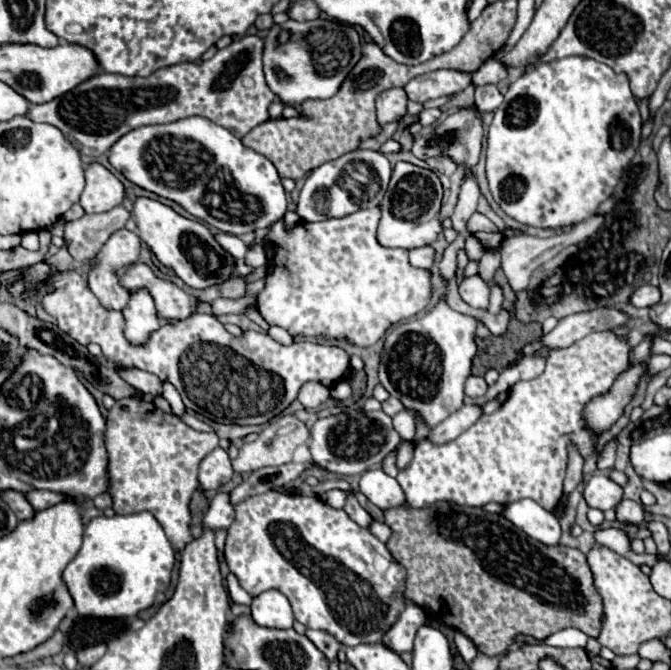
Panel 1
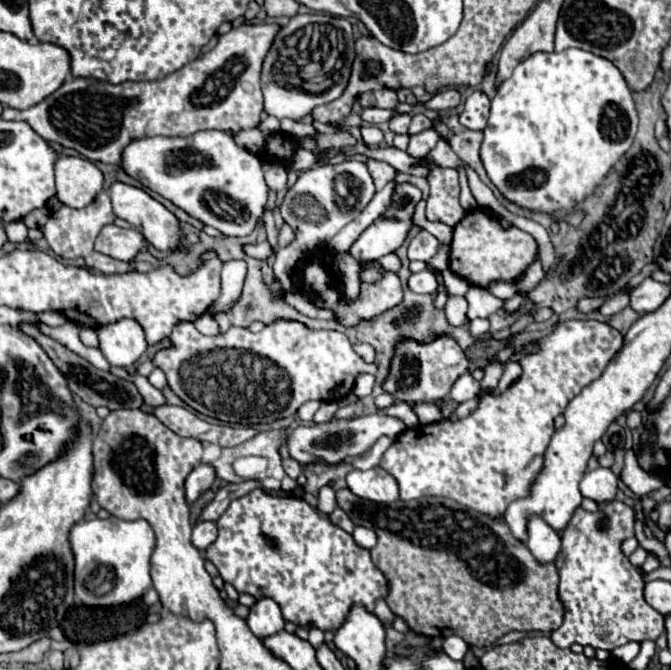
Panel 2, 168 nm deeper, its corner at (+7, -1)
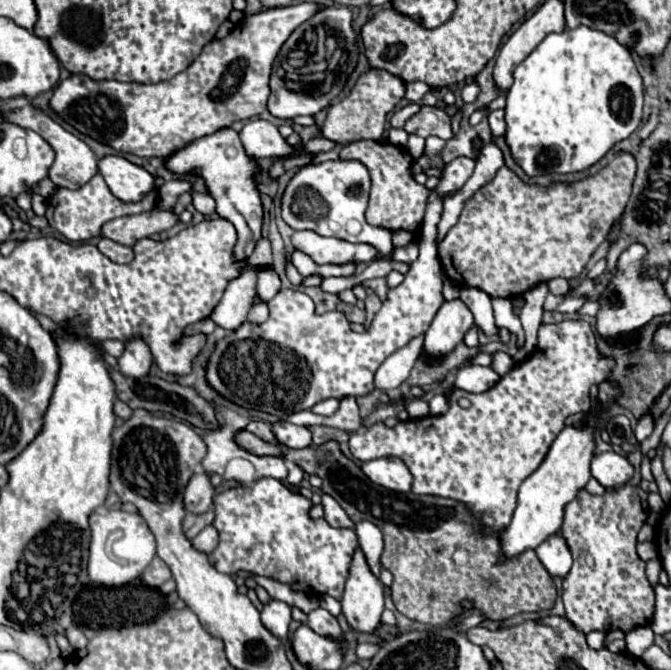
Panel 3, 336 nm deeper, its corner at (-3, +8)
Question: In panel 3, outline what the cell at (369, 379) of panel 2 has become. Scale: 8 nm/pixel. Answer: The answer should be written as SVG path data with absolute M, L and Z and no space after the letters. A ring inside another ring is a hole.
M424 334L416 336L414 340L410 340L410 344L406 344L404 348L394 352L390 358L386 358L386 362L378 368L378 372L374 376L374 386L378 390L398 388L408 378L418 354L420 354L422 344L424 344Z

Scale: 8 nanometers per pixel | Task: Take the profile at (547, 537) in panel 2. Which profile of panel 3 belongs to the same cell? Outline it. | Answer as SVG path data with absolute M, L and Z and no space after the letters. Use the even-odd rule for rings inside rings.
M554 534L548 540L544 540L536 548L536 554L552 576L564 578L572 566L572 552L570 548L566 548L566 540L562 534Z

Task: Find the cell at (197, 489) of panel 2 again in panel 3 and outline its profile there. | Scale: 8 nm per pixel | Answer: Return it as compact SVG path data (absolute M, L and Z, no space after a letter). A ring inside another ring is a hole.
M206 472L194 474L184 492L184 506L192 514L206 512L214 502L214 486Z

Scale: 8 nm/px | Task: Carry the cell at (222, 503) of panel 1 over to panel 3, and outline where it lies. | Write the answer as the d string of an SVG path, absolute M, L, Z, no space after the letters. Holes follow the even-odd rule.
M212 524L206 526L206 528L192 540L192 544L194 544L196 550L200 550L200 552L204 552L204 554L210 554L210 552L218 546L218 530L216 530Z

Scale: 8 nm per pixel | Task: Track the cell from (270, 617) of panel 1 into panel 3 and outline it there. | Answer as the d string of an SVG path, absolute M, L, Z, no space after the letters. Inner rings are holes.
M270 600L262 608L262 624L280 640L286 640L288 626L292 622L292 610L282 600Z

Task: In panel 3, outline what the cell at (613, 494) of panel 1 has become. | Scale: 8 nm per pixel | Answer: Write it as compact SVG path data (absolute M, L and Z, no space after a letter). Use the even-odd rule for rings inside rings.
M604 452L594 456L592 460L592 476L604 486L604 488L616 488L624 486L634 474L634 468L626 460L626 456L616 452Z

